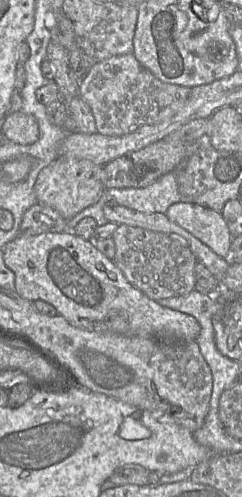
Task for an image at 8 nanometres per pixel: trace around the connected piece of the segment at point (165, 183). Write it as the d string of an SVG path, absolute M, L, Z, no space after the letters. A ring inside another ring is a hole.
M173 170L144 188L105 189L96 204L83 209L68 221L69 229L65 233L74 233L75 226L85 217L93 218L97 226L105 225L108 221L104 216L103 207L109 202L141 213L166 213L171 205L181 201L177 183L178 173Z

